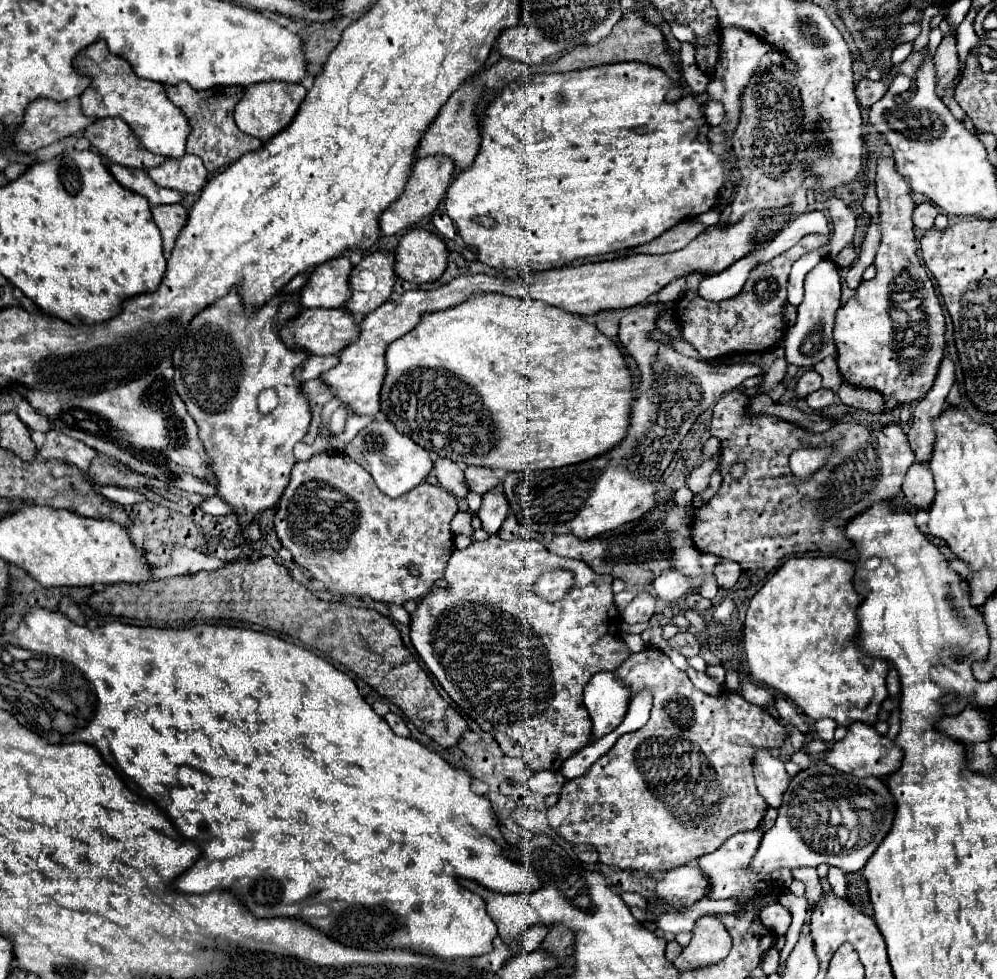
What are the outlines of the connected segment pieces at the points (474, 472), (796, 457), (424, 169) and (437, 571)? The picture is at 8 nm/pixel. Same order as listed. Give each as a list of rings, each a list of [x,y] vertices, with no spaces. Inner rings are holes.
[[[467,466],[465,480],[469,490],[477,494],[485,494],[499,484],[499,478],[495,476],[495,472],[491,468],[481,468],[481,466]]]
[[[817,446],[817,448],[795,450],[789,458],[789,466],[791,466],[793,476],[801,482],[813,478],[823,468],[823,464],[829,460],[829,456],[833,452],[835,452],[833,446]]]
[[[429,156],[429,158],[419,158],[413,164],[413,170],[409,174],[409,180],[405,184],[403,194],[381,214],[379,218],[379,228],[383,236],[393,236],[401,230],[407,230],[409,226],[417,224],[421,218],[429,216],[435,212],[435,208],[439,206],[447,186],[451,184],[451,174],[453,174],[453,162],[445,156]]]
[[[319,452],[319,454],[313,454],[309,460],[297,462],[293,466],[291,482],[287,484],[287,488],[285,488],[285,492],[283,492],[281,500],[279,500],[279,506],[277,506],[275,532],[277,532],[279,540],[281,540],[281,544],[285,548],[289,548],[289,552],[293,554],[293,560],[297,564],[301,564],[303,568],[307,568],[315,580],[321,580],[327,586],[329,592],[341,594],[341,596],[365,596],[367,594],[367,596],[371,596],[373,600],[379,600],[379,602],[397,602],[397,604],[403,604],[407,600],[419,600],[419,598],[423,598],[433,588],[433,584],[441,578],[445,562],[449,560],[449,554],[453,552],[453,534],[451,534],[449,522],[455,516],[455,512],[457,512],[457,500],[455,500],[455,496],[449,494],[447,490],[443,490],[441,486],[423,482],[417,488],[413,488],[409,494],[391,500],[391,498],[385,498],[385,494],[381,494],[381,490],[377,490],[377,486],[373,486],[373,478],[369,478],[369,472],[365,472],[365,468],[361,468],[357,462],[353,462],[347,454],[343,454],[343,452],[337,452],[337,454]],[[411,564],[417,566],[419,576],[413,576],[409,572]]]

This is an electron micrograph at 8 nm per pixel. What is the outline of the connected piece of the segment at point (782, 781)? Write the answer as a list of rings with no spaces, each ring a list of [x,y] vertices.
[[[757,748],[757,752],[753,752],[753,774],[759,794],[769,806],[777,808],[781,804],[781,794],[789,784],[785,762],[771,750]]]

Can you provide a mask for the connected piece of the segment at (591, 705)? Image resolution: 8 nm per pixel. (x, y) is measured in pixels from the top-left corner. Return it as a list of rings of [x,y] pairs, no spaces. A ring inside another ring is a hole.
[[[599,672],[589,680],[583,692],[583,702],[593,724],[591,742],[603,738],[621,724],[629,708],[629,698],[629,690],[625,690],[611,672]]]

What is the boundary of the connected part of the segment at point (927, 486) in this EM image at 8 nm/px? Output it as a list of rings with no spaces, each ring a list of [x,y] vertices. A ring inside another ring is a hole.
[[[913,462],[903,480],[903,494],[915,508],[927,508],[933,502],[933,474],[927,462]]]

